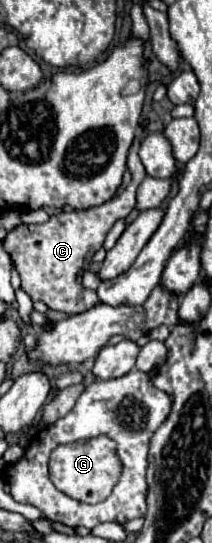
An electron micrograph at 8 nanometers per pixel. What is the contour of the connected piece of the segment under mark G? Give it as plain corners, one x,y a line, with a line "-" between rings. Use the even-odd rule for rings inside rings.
98,436
82,442
60,444
50,454
50,480
66,496
84,502
98,504
106,500
122,474
122,460
118,458
118,444
110,436

